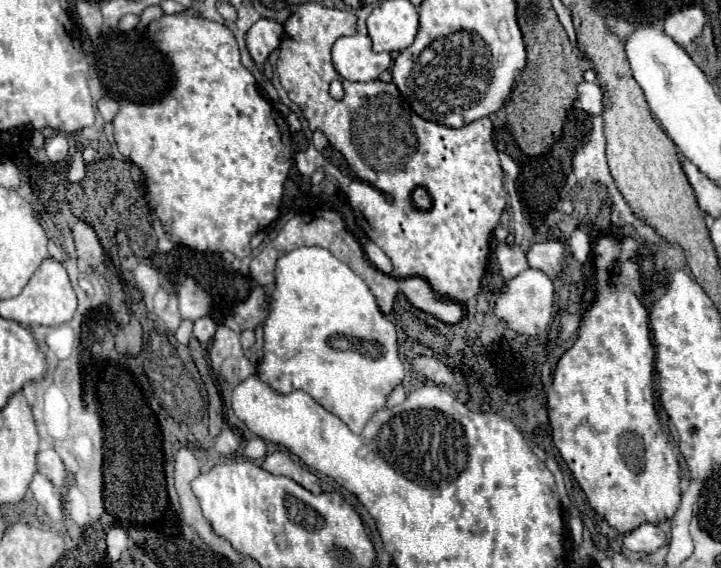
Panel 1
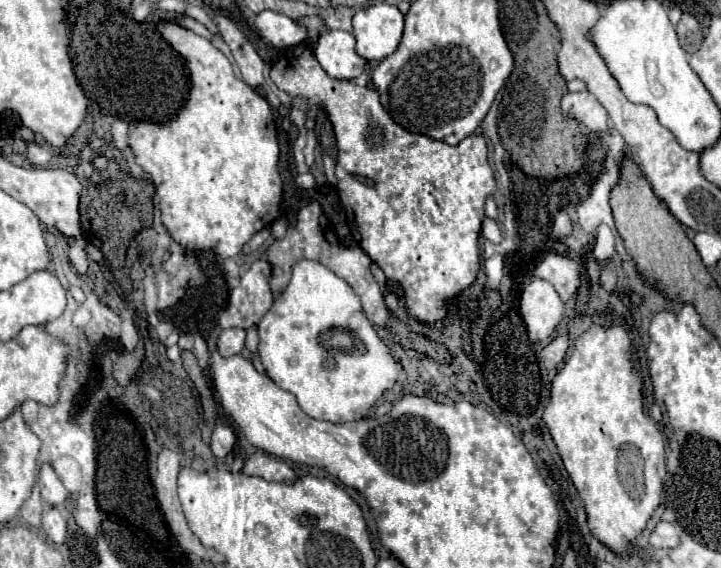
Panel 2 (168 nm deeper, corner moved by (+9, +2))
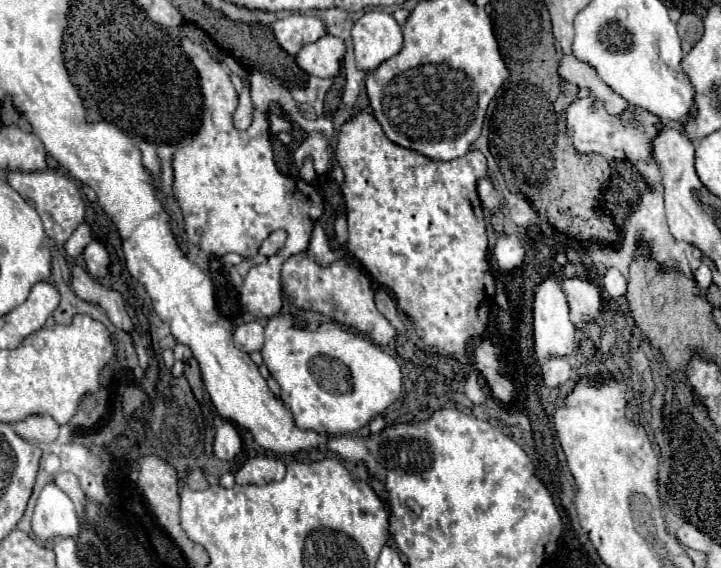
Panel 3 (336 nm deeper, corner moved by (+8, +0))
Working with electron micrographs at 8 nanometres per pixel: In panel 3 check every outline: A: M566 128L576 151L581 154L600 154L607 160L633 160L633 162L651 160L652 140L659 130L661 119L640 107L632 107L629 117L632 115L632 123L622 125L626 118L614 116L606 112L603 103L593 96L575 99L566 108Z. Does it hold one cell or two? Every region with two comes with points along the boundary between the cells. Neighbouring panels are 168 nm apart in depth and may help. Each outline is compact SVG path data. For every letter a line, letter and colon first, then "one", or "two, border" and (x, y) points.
A: one

